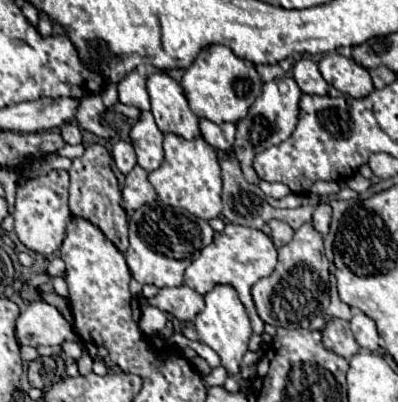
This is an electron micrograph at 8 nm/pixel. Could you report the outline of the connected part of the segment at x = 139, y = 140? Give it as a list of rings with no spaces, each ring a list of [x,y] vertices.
[[[143,112],[139,122],[131,128],[131,142],[137,152],[137,164],[147,172],[153,172],[161,166],[163,160],[163,134],[157,128],[151,112]]]

